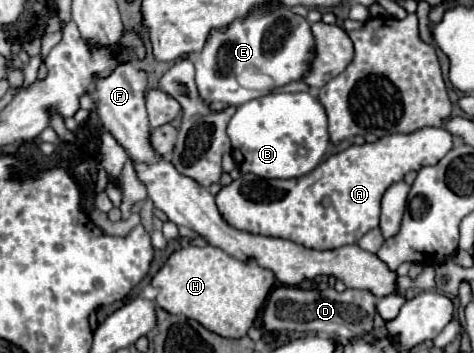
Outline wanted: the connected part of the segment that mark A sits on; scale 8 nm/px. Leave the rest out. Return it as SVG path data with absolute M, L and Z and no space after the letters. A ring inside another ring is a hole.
M419 129L419 133L409 135L387 135L375 143L365 145L351 145L341 153L335 153L327 157L323 163L319 163L309 175L303 175L301 179L257 179L255 175L247 173L239 179L231 181L231 185L221 187L221 191L215 195L217 209L225 223L239 231L247 231L253 235L267 235L267 237L281 237L289 239L293 243L305 245L309 249L337 249L343 245L357 243L367 231L375 229L379 225L379 205L385 189L397 181L403 179L409 171L419 171L423 165L435 165L435 161L443 159L447 151L453 147L453 137L443 129ZM331 197L333 205L323 207L321 199Z

